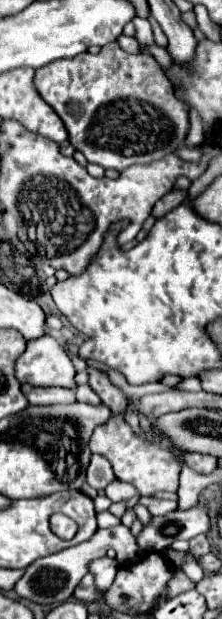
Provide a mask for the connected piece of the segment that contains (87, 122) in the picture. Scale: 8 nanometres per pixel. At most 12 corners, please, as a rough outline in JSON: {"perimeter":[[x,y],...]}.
{"perimeter":[[116,42],[38,68],[88,162],[118,172],[190,130],[154,56]]}

